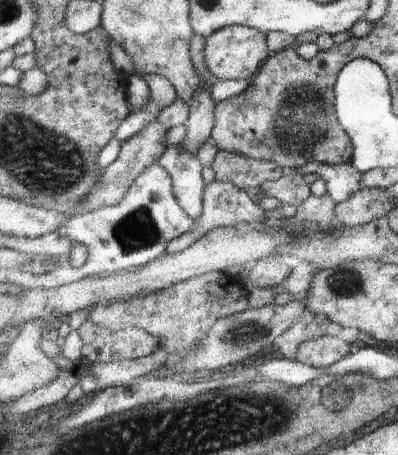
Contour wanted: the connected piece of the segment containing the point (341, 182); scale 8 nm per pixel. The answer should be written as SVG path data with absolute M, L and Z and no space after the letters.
M310 162L297 170L299 174L317 173L326 183L327 194L332 196L335 204L341 204L353 198L363 186L363 175L352 162L342 165L324 165Z

